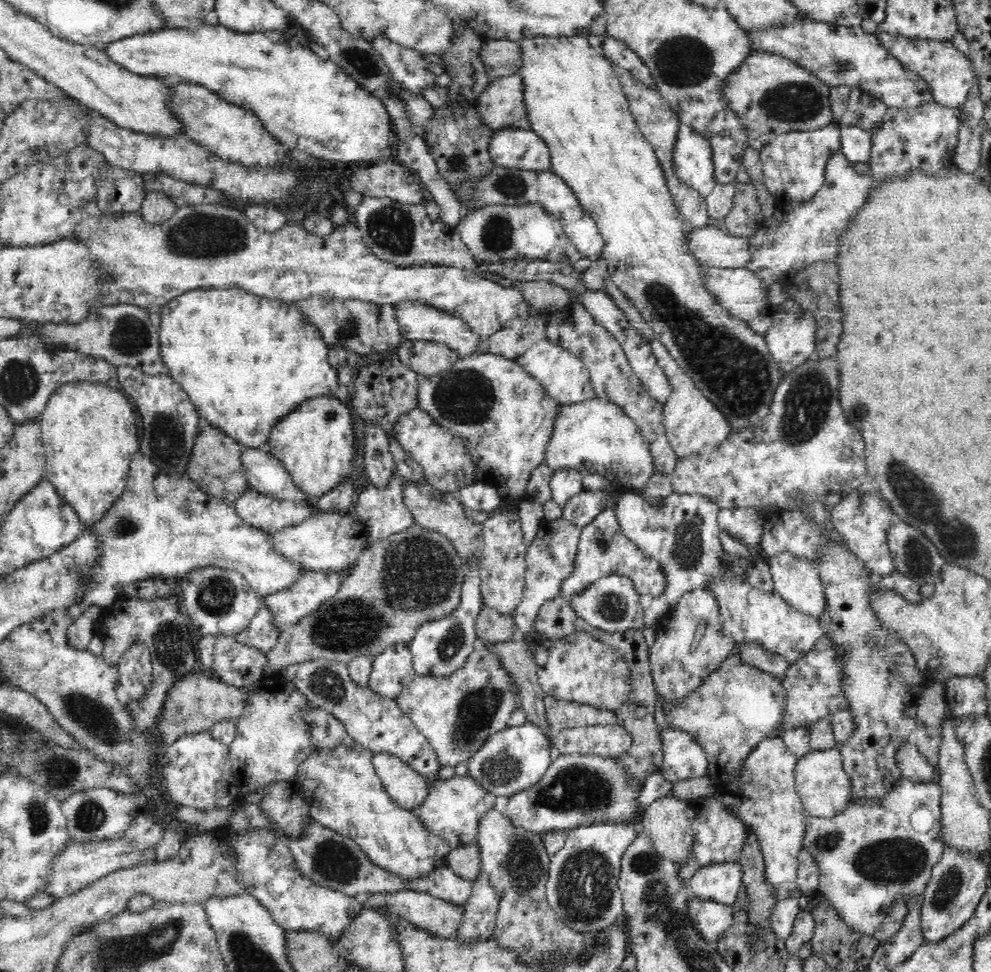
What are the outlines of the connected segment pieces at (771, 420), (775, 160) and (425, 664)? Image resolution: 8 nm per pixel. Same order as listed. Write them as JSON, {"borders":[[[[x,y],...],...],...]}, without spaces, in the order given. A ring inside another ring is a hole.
{"borders":[[[[814,354],[809,360],[796,368],[796,370],[786,374],[782,377],[780,384],[775,388],[772,395],[768,412],[758,421],[758,424],[746,425],[744,428],[734,429],[720,444],[714,445],[709,449],[702,449],[698,452],[691,453],[688,456],[680,457],[677,460],[676,466],[672,472],[674,481],[674,492],[683,495],[700,495],[704,499],[710,501],[714,506],[720,510],[732,510],[732,508],[744,508],[754,511],[759,520],[764,523],[771,523],[777,519],[779,514],[792,510],[814,510],[814,508],[823,508],[829,514],[833,508],[846,498],[852,495],[862,486],[864,476],[866,476],[866,462],[864,462],[864,442],[862,438],[856,438],[858,432],[846,422],[844,412],[840,410],[841,404],[838,398],[838,376],[836,376],[836,362],[834,358],[829,360],[819,360]]],[[[828,124],[811,131],[792,131],[774,136],[759,149],[766,188],[777,201],[786,206],[810,200],[824,184],[828,157],[838,150],[841,150],[839,124]]],[[[465,568],[466,584],[462,588],[462,606],[454,616],[426,622],[416,631],[409,647],[413,654],[413,667],[416,676],[446,677],[460,670],[477,642],[476,619],[483,603],[481,579],[474,568]]]]}

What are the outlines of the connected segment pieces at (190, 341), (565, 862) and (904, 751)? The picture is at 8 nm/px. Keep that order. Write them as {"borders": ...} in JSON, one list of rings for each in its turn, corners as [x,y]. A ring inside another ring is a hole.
{"borders":[[[[238,285],[230,288],[196,288],[184,292],[158,311],[161,316],[159,347],[164,367],[193,400],[201,417],[222,428],[240,445],[266,443],[278,417],[299,402],[322,393],[335,393],[339,378],[330,363],[324,334],[297,304],[256,297]]],[[[598,824],[572,828],[565,846],[551,854],[545,893],[550,907],[574,932],[593,933],[624,914],[624,900],[618,884],[621,856],[634,838],[635,824]]],[[[912,737],[898,745],[895,763],[903,778],[916,783],[928,783],[933,780],[934,769]]]]}

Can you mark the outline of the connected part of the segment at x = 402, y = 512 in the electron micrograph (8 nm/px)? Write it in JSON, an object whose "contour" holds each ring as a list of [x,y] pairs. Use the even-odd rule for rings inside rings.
{"contour":[[[397,472],[382,486],[369,481],[360,490],[353,512],[356,514],[355,518],[367,528],[371,542],[381,541],[388,536],[392,536],[392,534],[408,530],[410,526],[416,525],[416,517],[412,514],[410,507],[406,505],[404,492],[406,492],[406,479],[402,478]]]}

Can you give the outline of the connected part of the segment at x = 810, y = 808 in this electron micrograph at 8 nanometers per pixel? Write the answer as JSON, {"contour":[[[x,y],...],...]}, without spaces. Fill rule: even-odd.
{"contour":[[[838,745],[826,750],[813,750],[799,757],[795,778],[795,789],[802,798],[806,817],[833,818],[845,812],[855,798],[854,784],[844,769],[844,755]]]}

